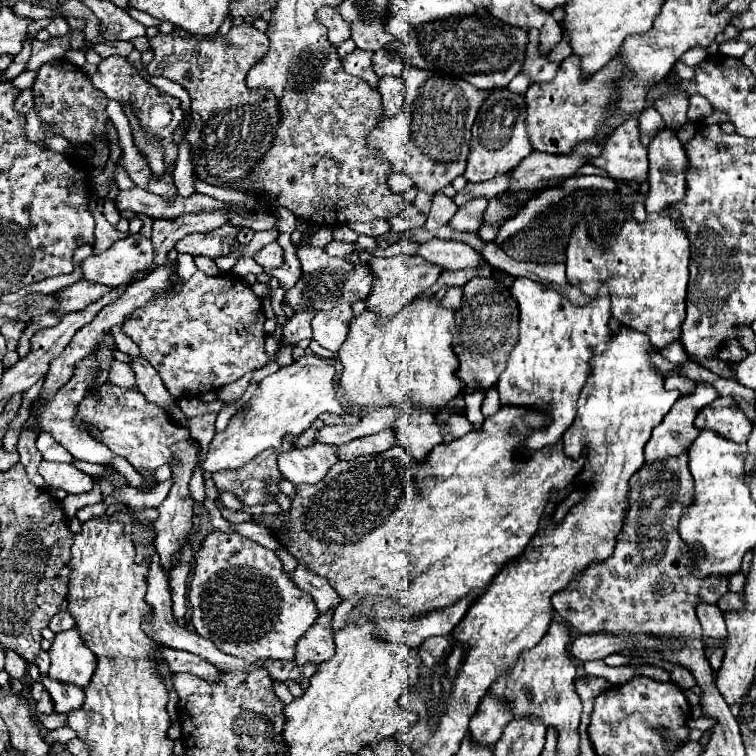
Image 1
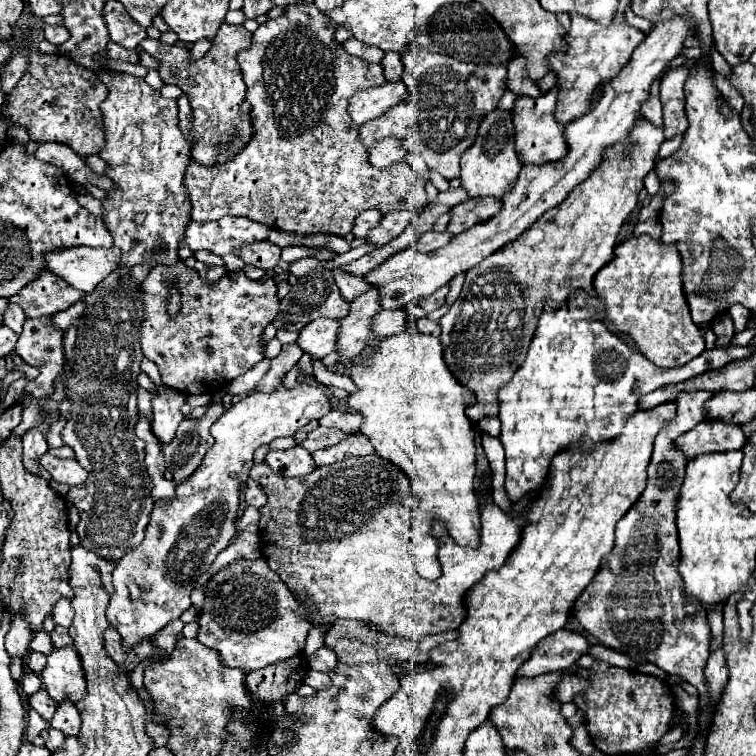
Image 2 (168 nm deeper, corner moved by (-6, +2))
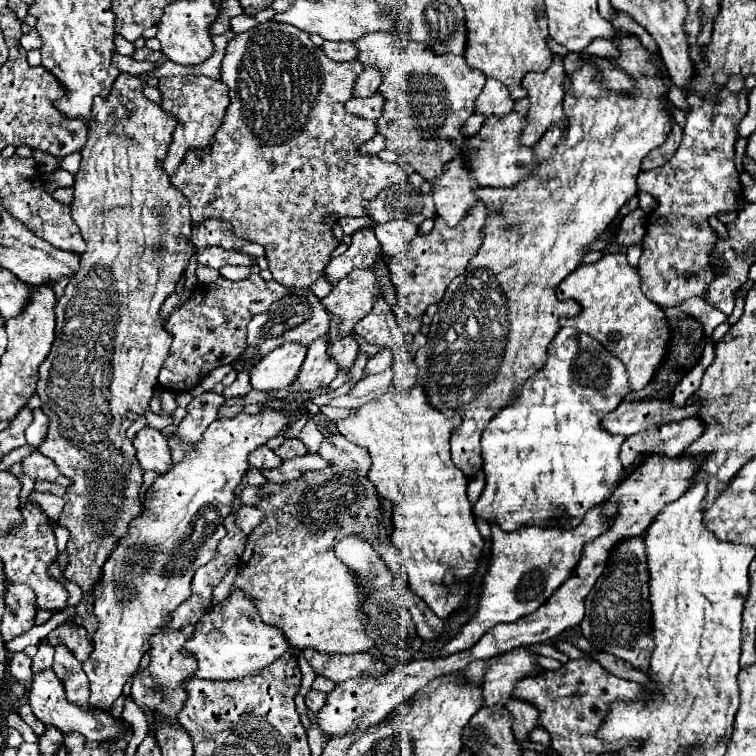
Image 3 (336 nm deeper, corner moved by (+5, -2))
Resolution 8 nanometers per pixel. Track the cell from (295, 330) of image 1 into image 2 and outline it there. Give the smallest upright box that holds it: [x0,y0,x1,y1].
[255,342,301,390]

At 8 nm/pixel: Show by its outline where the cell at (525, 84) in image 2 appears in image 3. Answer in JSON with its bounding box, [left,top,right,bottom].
[474,78,514,118]

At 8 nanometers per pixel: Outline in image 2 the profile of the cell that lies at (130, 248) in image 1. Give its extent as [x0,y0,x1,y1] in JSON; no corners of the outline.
[47,246,121,292]

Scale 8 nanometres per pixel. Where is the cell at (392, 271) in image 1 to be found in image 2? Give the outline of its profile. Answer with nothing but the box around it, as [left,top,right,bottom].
[337,286,381,362]

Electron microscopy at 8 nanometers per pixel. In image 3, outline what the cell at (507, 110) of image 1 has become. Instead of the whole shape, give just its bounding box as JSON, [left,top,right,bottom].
[432,156,478,226]

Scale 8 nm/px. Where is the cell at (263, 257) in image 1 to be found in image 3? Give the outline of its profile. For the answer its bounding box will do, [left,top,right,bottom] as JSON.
[194,248,254,268]

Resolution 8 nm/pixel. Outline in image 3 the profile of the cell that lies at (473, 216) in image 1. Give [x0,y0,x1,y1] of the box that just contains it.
[390,202,486,316]

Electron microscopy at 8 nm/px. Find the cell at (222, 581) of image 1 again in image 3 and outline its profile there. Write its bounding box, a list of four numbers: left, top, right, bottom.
[184,590,288,680]

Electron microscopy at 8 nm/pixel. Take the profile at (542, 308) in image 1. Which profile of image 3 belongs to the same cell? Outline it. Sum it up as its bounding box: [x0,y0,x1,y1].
[474,328,628,532]

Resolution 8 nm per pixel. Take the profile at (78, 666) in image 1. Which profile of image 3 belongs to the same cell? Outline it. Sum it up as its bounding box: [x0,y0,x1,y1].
[28,668,124,742]

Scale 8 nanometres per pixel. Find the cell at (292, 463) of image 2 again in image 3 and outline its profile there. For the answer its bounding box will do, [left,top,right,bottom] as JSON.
[248,446,282,470]

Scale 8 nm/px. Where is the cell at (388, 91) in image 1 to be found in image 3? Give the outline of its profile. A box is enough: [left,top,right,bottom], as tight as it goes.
[346,92,384,120]

